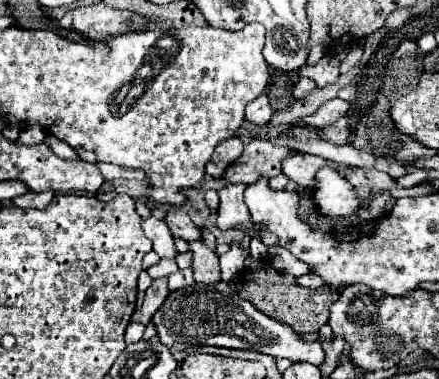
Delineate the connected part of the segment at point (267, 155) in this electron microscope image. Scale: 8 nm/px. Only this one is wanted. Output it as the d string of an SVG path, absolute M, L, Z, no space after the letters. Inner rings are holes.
M250 140L244 146L244 154L226 170L224 178L232 184L252 184L258 182L258 178L274 178L282 174L280 160L288 158L288 154L296 154L296 150L288 150L288 146L276 146L266 140Z

